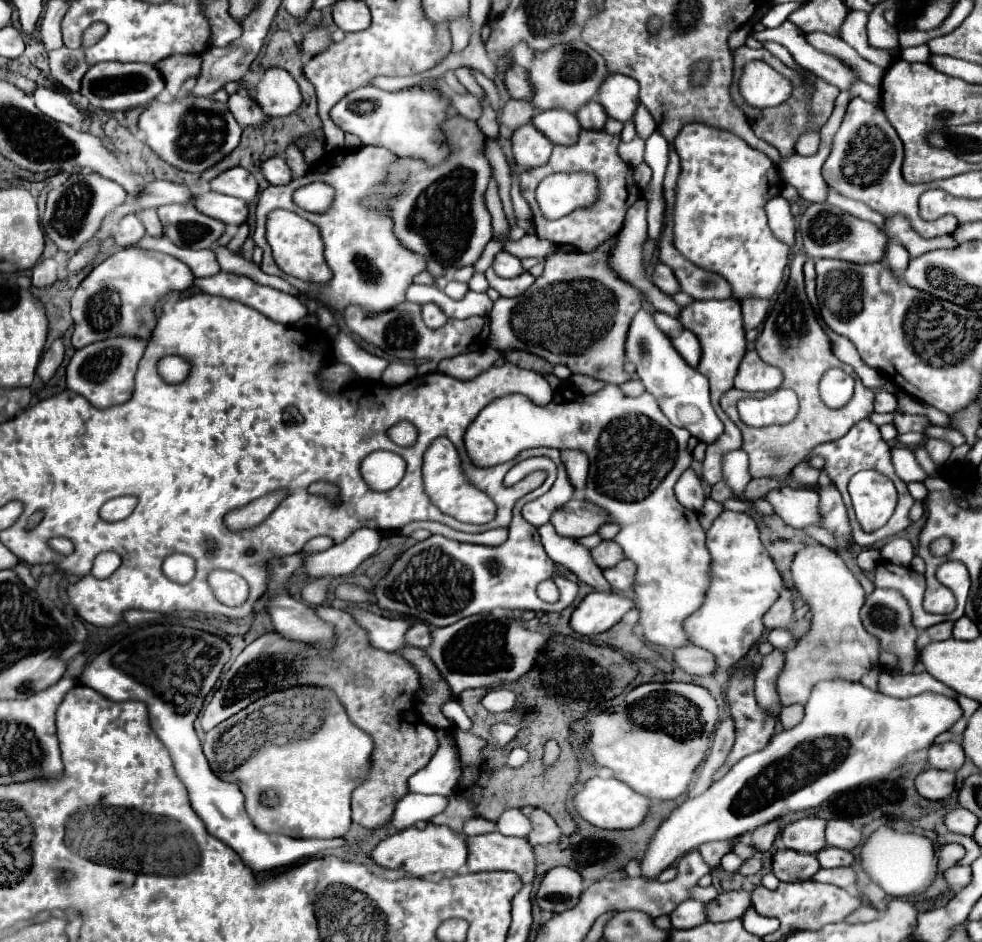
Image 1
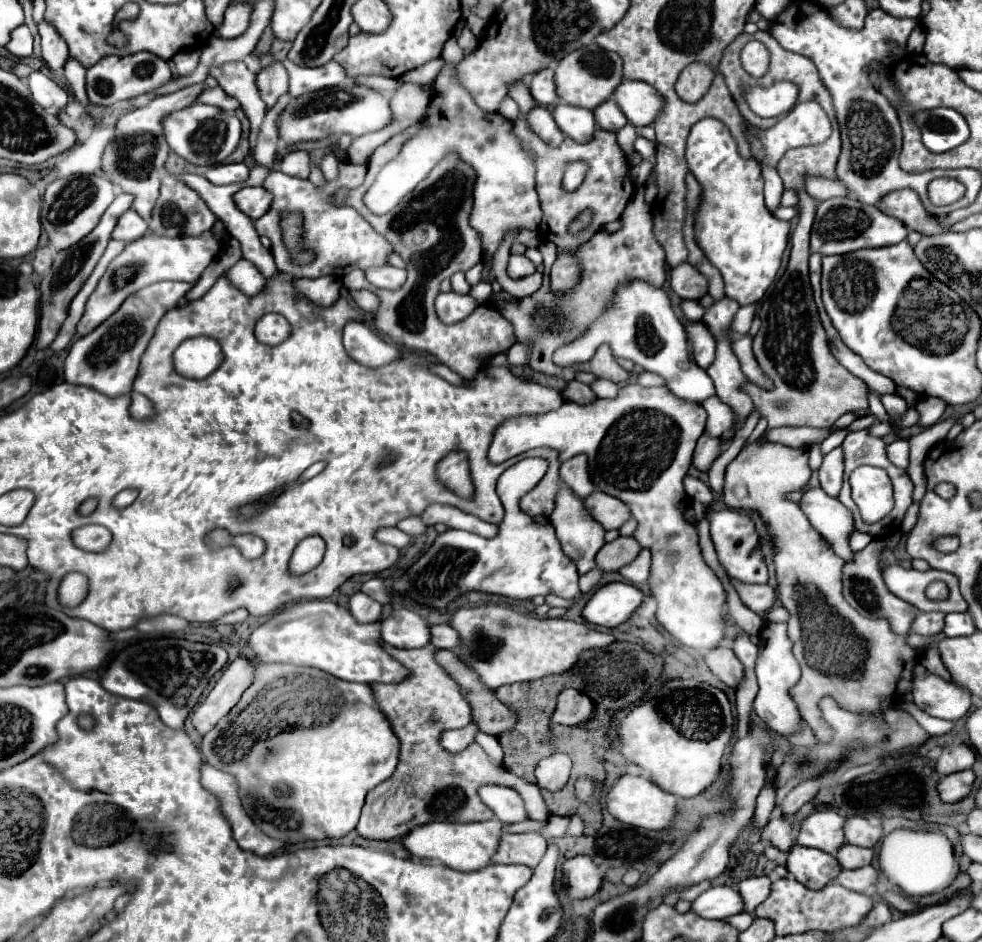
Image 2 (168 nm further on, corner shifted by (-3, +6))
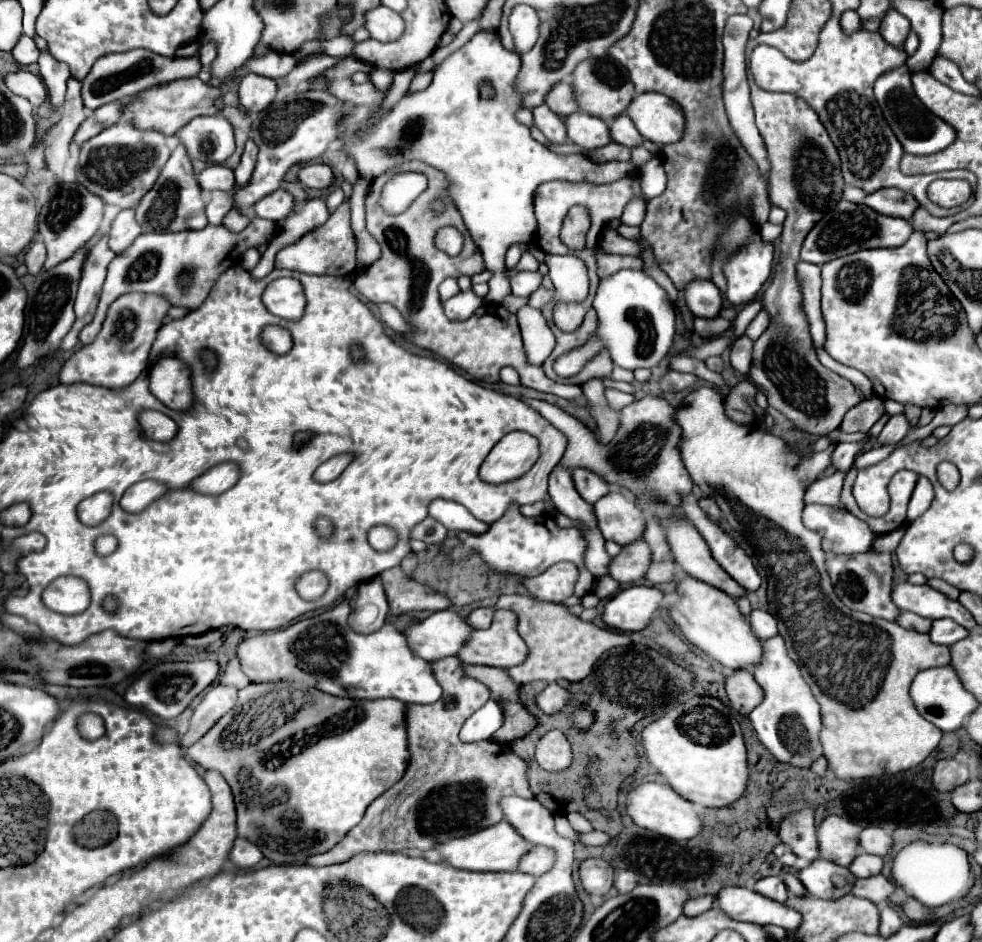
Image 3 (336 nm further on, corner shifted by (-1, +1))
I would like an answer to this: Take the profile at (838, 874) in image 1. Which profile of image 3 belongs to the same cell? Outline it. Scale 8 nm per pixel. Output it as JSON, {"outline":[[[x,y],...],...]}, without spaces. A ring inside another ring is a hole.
{"outline":[[[874,875],[874,877],[868,877],[868,879],[858,879],[852,893],[856,897],[862,897],[862,899],[868,899],[876,905],[888,901],[888,897],[896,891],[896,885],[886,879],[884,875]]]}

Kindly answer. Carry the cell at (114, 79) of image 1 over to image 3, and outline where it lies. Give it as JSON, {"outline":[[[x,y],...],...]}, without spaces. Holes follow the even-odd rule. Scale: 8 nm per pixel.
{"outline":[[[148,49],[112,53],[108,57],[100,57],[94,63],[92,71],[86,75],[86,79],[82,81],[82,101],[84,101],[84,107],[98,109],[106,103],[112,103],[112,101],[118,101],[124,97],[134,97],[152,85],[160,85],[160,83],[168,83],[168,81],[184,79],[184,77],[194,77],[194,75],[198,75],[200,69],[202,67],[200,67],[199,52],[187,59],[160,57]]]}

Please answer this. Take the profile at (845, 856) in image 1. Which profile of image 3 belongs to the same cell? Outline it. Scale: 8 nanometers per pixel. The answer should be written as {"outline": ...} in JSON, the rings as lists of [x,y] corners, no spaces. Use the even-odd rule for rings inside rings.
{"outline":[[[862,853],[854,859],[854,863],[850,865],[850,871],[856,875],[856,877],[872,877],[872,875],[878,875],[882,871],[882,857],[876,857],[876,855],[868,855],[868,853]]]}

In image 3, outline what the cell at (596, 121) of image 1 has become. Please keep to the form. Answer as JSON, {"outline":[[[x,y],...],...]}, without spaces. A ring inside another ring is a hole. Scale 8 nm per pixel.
{"outline":[[[620,115],[616,117],[612,123],[610,123],[610,131],[612,131],[612,139],[620,145],[626,145],[626,147],[638,147],[644,143],[644,137],[636,131],[634,123],[630,117],[626,115]]]}

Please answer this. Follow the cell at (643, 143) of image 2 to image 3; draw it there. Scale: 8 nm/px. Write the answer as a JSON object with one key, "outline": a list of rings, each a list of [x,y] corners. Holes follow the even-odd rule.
{"outline":[[[658,157],[642,165],[640,173],[642,173],[642,193],[646,195],[646,199],[652,199],[666,189],[666,171]]]}

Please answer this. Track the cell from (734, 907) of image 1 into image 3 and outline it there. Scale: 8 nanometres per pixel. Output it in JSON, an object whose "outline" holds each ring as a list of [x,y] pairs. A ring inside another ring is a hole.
{"outline":[[[780,875],[778,877],[764,877],[764,879],[756,881],[754,891],[762,893],[764,897],[770,897],[774,901],[780,901],[780,903],[784,903],[790,897],[788,887],[784,885],[784,879]]]}

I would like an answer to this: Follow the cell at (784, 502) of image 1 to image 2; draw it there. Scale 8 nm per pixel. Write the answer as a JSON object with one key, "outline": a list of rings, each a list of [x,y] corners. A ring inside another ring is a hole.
{"outline":[[[806,488],[798,504],[814,530],[818,530],[832,544],[834,552],[842,560],[852,562],[854,552],[848,546],[848,534],[854,530],[854,522],[850,510],[836,498],[824,494],[822,488]]]}

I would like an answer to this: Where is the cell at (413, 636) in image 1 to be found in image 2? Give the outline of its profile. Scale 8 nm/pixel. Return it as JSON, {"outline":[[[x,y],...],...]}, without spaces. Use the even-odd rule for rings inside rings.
{"outline":[[[438,624],[430,628],[430,644],[436,648],[456,650],[458,648],[458,632],[448,624]]]}

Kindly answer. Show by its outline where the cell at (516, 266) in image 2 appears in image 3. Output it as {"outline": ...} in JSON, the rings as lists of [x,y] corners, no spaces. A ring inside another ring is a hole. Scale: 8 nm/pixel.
{"outline":[[[522,271],[520,275],[514,275],[510,279],[510,285],[512,285],[512,293],[518,295],[518,297],[528,297],[532,295],[532,291],[536,291],[542,283],[542,275],[536,271],[536,273],[530,273],[530,271]]]}

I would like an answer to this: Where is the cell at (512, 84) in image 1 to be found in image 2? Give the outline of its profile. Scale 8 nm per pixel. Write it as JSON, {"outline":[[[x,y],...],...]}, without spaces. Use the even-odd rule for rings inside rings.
{"outline":[[[546,68],[534,74],[530,94],[536,100],[536,104],[554,104],[556,102],[556,92],[554,92],[554,70]]]}

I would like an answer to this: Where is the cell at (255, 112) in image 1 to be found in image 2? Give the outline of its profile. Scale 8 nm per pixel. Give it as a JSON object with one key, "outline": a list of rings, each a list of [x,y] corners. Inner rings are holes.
{"outline":[[[220,86],[218,88],[204,88],[204,92],[200,94],[198,102],[212,104],[212,106],[218,106],[222,110],[236,110],[236,108],[240,108],[238,106],[238,100],[226,96],[226,92]]]}

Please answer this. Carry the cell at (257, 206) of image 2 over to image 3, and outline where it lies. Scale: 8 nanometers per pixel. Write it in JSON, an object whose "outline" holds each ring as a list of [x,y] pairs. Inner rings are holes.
{"outline":[[[274,191],[272,195],[260,199],[254,207],[256,215],[262,217],[262,219],[270,219],[270,221],[282,221],[286,219],[288,215],[294,213],[294,207],[296,207],[296,199],[288,193],[288,191]]]}

